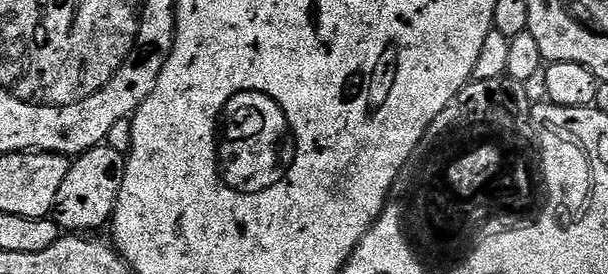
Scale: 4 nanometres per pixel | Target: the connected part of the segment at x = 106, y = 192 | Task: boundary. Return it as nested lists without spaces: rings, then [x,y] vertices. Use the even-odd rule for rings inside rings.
[[[99,144],[94,147],[94,149],[89,149],[87,152],[80,154],[70,164],[69,170],[67,171],[67,179],[63,179],[63,187],[59,187],[59,195],[57,196],[57,203],[55,206],[55,220],[58,225],[61,226],[62,230],[68,231],[70,234],[73,235],[85,235],[88,234],[90,231],[97,231],[93,229],[101,229],[110,224],[113,220],[113,212],[115,211],[115,207],[117,206],[117,200],[119,199],[119,187],[123,187],[123,175],[125,174],[125,158],[126,154],[120,153],[119,151],[115,151],[111,148],[110,145],[107,144]]]

